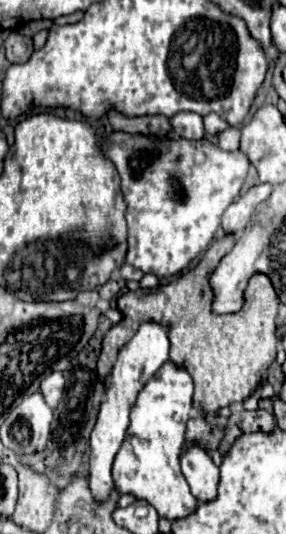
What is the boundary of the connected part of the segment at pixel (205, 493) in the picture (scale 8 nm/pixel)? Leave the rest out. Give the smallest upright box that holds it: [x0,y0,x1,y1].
[180,445,220,503]

